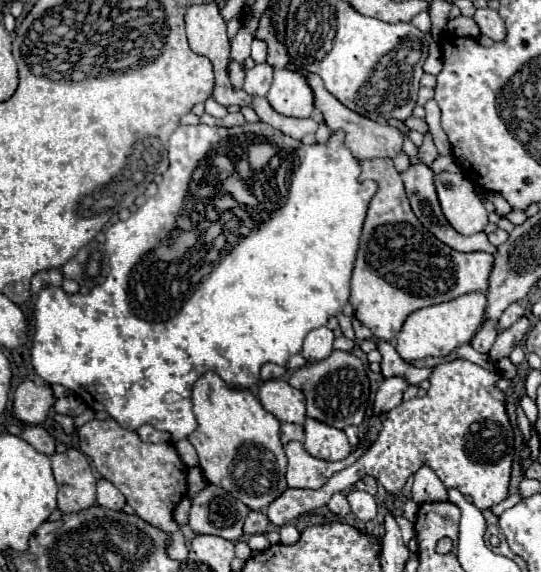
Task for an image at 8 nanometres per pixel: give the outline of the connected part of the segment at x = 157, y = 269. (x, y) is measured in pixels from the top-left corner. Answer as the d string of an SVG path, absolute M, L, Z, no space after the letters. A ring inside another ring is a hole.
M258 122L258 124L244 124L244 126L238 126L238 128L206 126L206 124L198 124L198 126L178 126L178 128L174 130L174 134L170 136L170 152L168 152L168 158L170 158L170 168L162 174L162 184L158 186L158 194L152 196L152 198L148 198L128 220L116 222L116 224L112 224L112 226L106 230L106 252L108 252L110 264L112 264L112 270L110 270L106 282L100 284L98 288L94 288L88 296L82 296L82 294L66 294L62 288L56 288L56 286L48 286L48 288L44 288L44 290L38 294L36 310L34 310L36 332L34 332L34 340L32 340L32 366L34 366L36 374L38 374L40 378L44 378L46 384L62 384L64 388L68 388L68 390L72 390L76 396L80 396L80 398L86 402L86 406L90 406L92 410L96 410L96 412L108 412L120 426L124 426L124 428L128 428L128 430L136 430L136 428L140 428L142 424L152 424L154 428L158 428L158 430L162 430L162 432L170 432L172 442L178 442L178 440L188 438L188 434L192 434L192 432L196 430L196 416L194 416L194 412L192 412L190 392L192 392L192 384L194 384L204 372L214 370L218 376L222 376L222 378L226 380L228 386L234 386L234 388L236 388L236 386L240 386L240 388L252 388L252 386L256 386L256 382L260 380L260 368L262 368L266 362L286 366L288 358L302 350L302 342L304 342L304 338L306 338L306 334L308 334L310 330L324 326L330 316L338 316L338 314L342 312L342 308L344 308L344 304L348 302L348 296L350 296L350 276L352 276L352 268L354 268L354 260L356 260L356 252L358 252L358 240L360 240L362 224L364 224L364 218L366 218L366 208L368 208L368 204L370 204L374 192L378 190L378 184L376 184L374 180L366 180L366 182L362 182L362 184L358 182L358 176L360 176L360 162L358 162L358 160L352 156L352 152L346 148L346 144L344 144L344 132L342 132L342 130L330 132L330 138L328 138L326 144L310 144L310 146L308 146L308 144L302 144L300 140L294 140L294 138L290 138L290 136L282 134L282 132L278 132L276 128L270 128L268 124L262 124L262 122ZM214 144L218 144L216 148L222 146L222 150L226 150L226 154L234 160L234 166L236 166L236 172L240 174L240 178L250 182L250 192L254 194L254 198L252 198L250 204L238 204L238 206L234 206L234 208L228 208L228 214L192 214L192 212L186 212L186 210L184 210L184 202L186 202L186 194L188 194L188 186L190 186L190 172L194 172L194 164L198 164L198 160L202 160L202 156L206 156L206 152L210 152L210 148L214 148Z

